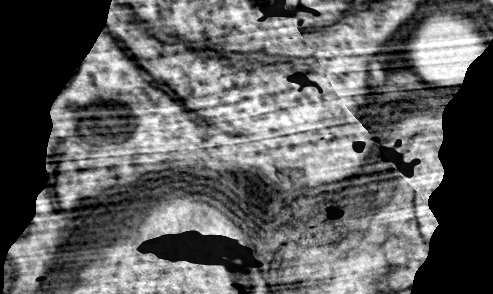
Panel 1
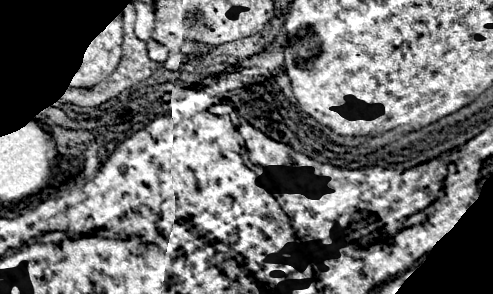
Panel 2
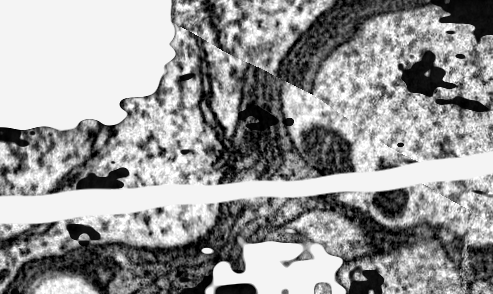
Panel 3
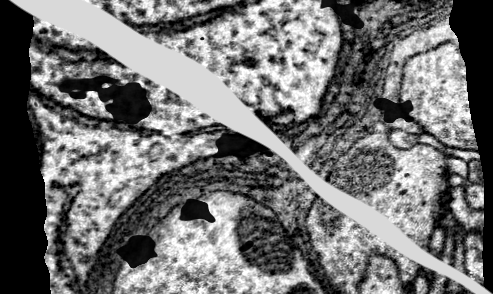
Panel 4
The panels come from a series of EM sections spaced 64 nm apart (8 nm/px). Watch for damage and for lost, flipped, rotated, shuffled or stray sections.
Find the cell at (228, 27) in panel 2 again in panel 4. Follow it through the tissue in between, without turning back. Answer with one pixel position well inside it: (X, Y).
(374, 189)

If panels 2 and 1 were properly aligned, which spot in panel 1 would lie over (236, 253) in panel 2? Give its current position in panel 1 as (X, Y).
(216, 49)

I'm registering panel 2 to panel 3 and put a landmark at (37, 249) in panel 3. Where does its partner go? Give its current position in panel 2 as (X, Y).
(35, 226)

